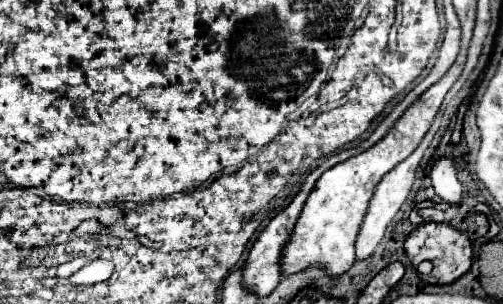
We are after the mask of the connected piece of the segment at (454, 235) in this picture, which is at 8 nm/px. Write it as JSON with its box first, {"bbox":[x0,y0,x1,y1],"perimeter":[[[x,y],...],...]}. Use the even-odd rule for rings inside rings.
{"bbox":[405,222,473,284],"perimeter":[[[425,222],[419,224],[407,238],[405,238],[405,254],[409,256],[411,264],[417,268],[423,260],[429,260],[433,264],[431,274],[425,278],[429,284],[451,284],[457,278],[461,278],[469,268],[473,260],[473,248],[467,234],[451,228],[449,224],[437,224],[437,222]]]}

